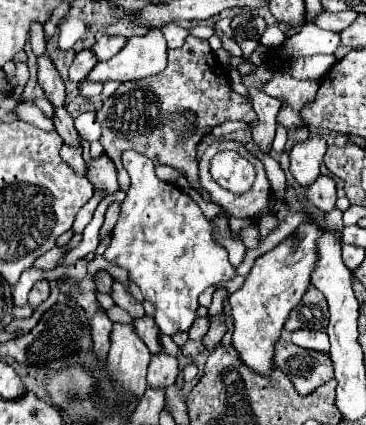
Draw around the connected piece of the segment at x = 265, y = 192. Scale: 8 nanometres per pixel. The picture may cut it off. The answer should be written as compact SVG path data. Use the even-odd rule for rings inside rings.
M216 140L214 144L210 144L206 148L206 152L202 154L200 158L200 180L198 180L198 186L202 192L208 192L212 202L220 204L230 216L236 216L236 218L256 218L258 212L262 212L264 208L268 208L270 204L270 196L272 196L272 186L270 186L270 180L266 176L266 170L264 170L264 164L252 156L244 144L240 142L234 142L234 140ZM220 150L236 150L238 154L242 154L244 158L248 158L250 162L254 162L256 166L256 182L254 186L246 192L246 194L230 194L228 190L222 190L210 175L210 162L212 156Z

